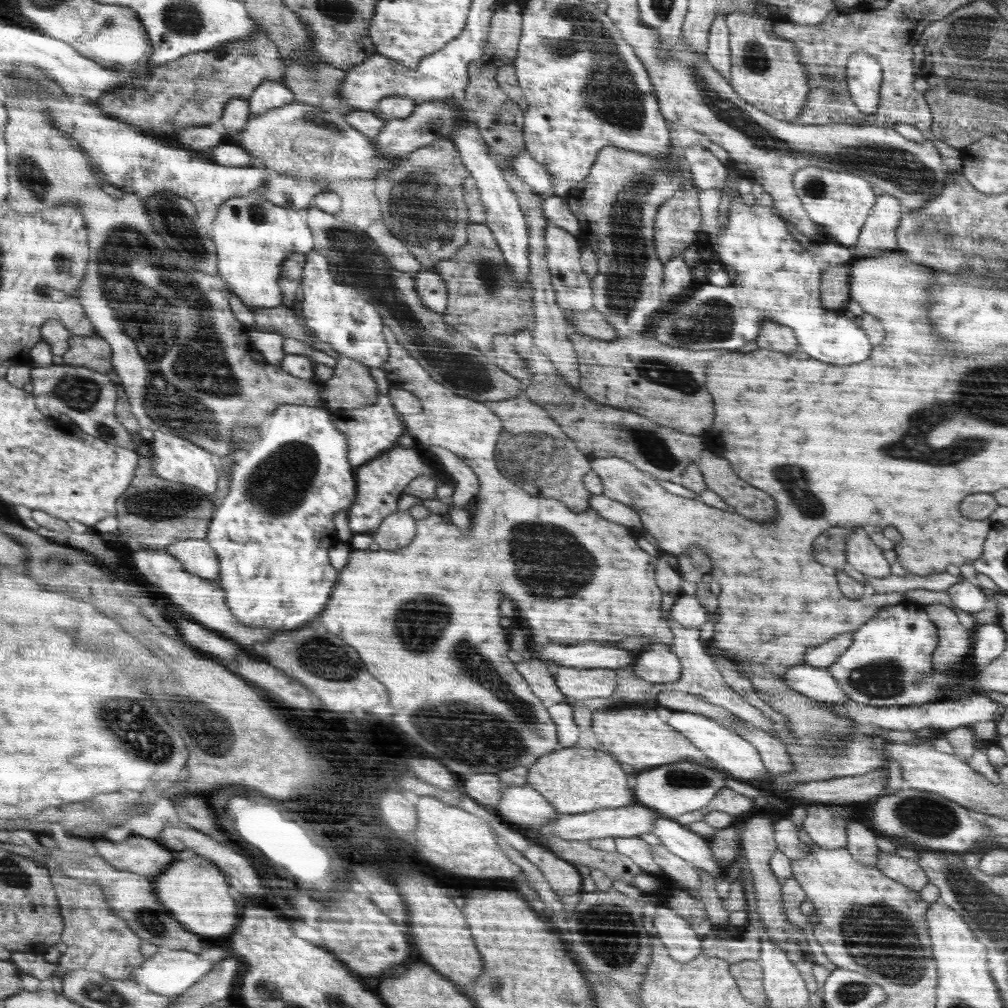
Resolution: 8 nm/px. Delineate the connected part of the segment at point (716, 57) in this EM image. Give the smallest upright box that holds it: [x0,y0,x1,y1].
[707,12,731,81]

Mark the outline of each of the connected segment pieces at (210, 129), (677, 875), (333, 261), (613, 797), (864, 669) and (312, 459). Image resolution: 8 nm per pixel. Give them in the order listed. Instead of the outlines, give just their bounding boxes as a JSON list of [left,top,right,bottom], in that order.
[[176,121,225,152],[653,845,700,890],[303,206,525,403],[527,746,634,814],[827,599,948,707],[206,405,357,630]]

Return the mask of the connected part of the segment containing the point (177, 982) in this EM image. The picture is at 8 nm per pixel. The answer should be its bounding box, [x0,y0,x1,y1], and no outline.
[133,948,218,998]

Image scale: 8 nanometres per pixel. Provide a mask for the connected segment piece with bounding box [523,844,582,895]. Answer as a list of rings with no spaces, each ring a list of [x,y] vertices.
[[[530,844],[529,848],[524,850],[523,856],[542,871],[546,882],[557,894],[571,895],[580,892],[582,878],[576,868],[565,859],[558,858],[548,848]]]

